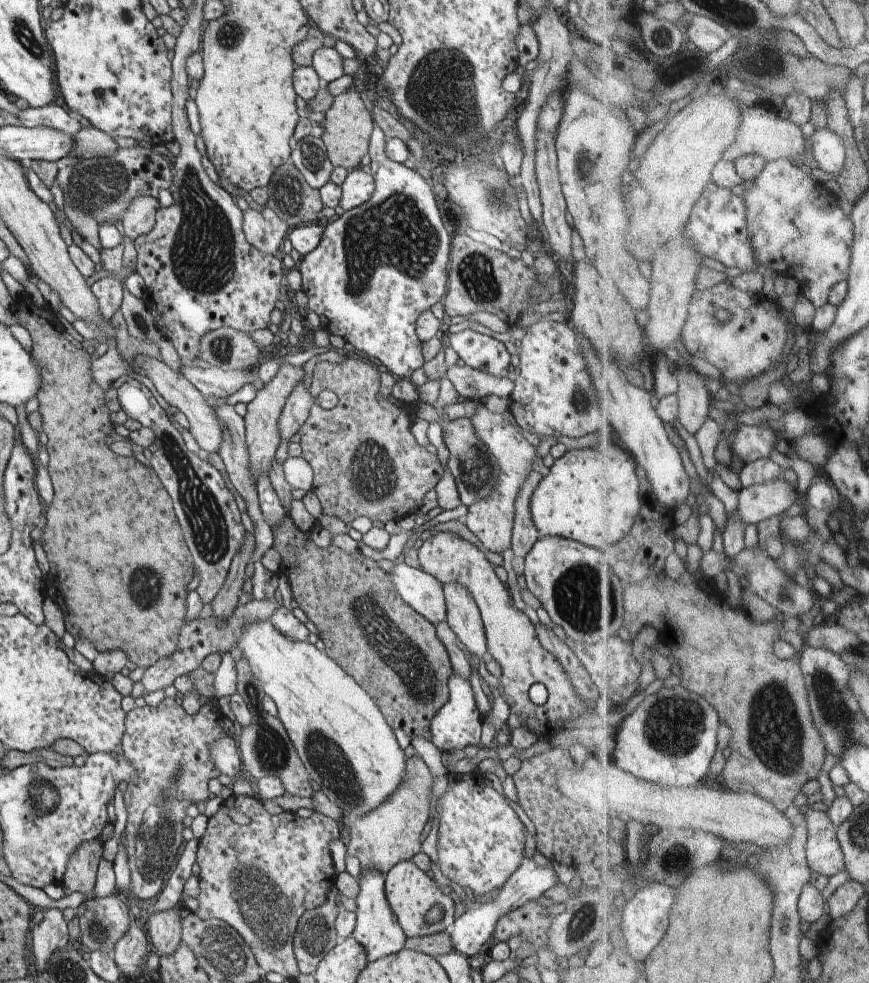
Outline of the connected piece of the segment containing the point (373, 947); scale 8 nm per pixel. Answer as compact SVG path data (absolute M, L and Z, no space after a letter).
M376 869L360 870L358 884L360 890L356 896L356 924L352 935L364 946L370 963L404 949L407 937L386 898L385 875Z

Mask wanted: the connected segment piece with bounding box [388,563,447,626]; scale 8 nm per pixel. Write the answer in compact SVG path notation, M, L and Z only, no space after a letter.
M395 563L388 577L403 601L410 604L426 620L435 626L446 620L444 586L442 582L438 582L438 578L406 563Z

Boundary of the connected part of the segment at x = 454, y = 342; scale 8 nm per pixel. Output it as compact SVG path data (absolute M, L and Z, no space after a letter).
M465 329L450 334L449 339L451 347L458 353L459 358L464 360L466 365L479 371L488 372L492 376L506 377L509 373L509 367L515 362L504 343L492 336L488 336L488 334Z

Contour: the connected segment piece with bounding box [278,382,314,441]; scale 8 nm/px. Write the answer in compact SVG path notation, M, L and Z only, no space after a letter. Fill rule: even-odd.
M298 382L288 396L282 414L278 418L281 440L290 441L290 438L302 428L313 404L314 398L305 388L304 382Z

